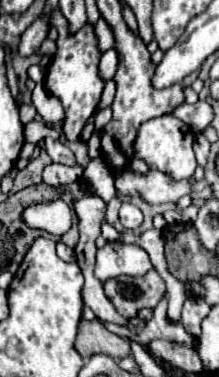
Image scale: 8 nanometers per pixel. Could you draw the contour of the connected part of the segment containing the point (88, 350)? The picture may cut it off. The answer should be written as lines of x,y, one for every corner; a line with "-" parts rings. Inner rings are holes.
80,321
78,337
76,337
76,351
88,361
92,355
104,353
114,359
124,359
130,355
130,341
110,333
100,321

